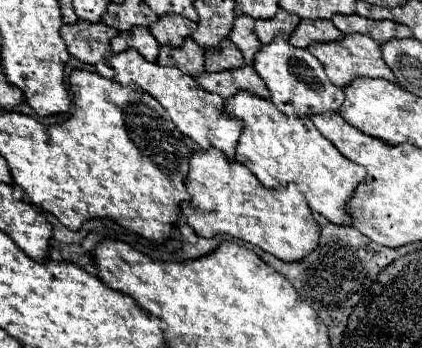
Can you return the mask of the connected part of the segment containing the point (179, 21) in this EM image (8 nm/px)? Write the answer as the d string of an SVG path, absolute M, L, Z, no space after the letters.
M163 17L151 29L151 35L157 39L157 43L169 47L181 47L191 33L193 33L193 23L185 21L183 17Z

